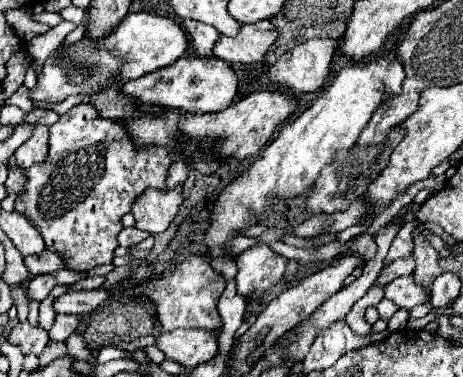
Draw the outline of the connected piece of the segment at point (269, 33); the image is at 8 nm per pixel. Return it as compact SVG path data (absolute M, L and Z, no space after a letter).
M270 21L248 23L240 27L238 37L224 37L216 41L214 55L228 63L260 63L266 49L276 41L276 29Z

